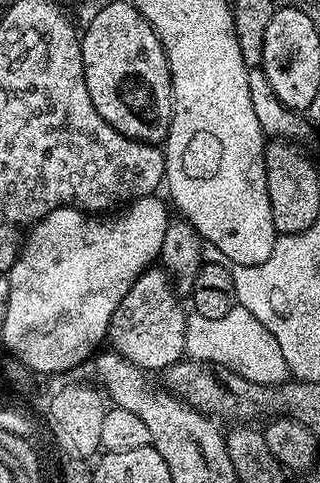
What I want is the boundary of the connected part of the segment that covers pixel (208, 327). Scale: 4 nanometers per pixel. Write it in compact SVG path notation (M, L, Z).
M235 306L227 317L203 317L196 313L190 314L185 321L185 355L191 359L217 363L242 375L247 381L259 385L280 385L290 378L287 360L283 357L283 349L279 349L279 341L267 333L267 328L243 306Z

